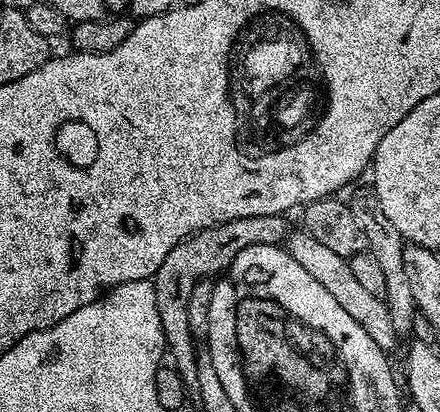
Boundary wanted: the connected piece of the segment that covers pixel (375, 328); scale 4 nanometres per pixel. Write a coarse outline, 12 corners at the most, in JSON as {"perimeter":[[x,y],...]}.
{"perimeter":[[298,229],[289,255],[391,351],[384,298],[363,289],[349,260]]}

